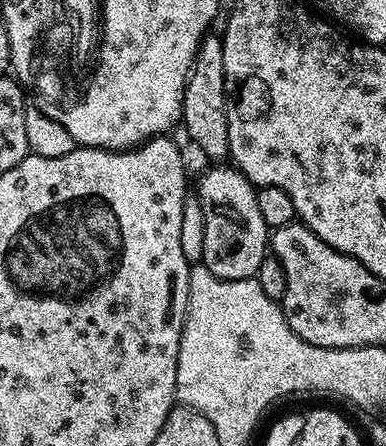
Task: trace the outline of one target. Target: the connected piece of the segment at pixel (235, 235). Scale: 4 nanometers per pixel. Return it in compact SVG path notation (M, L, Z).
M220 163L208 169L194 193L206 219L206 244L202 262L218 279L233 281L255 277L262 259L270 249L270 230L258 211L257 186L235 167Z

